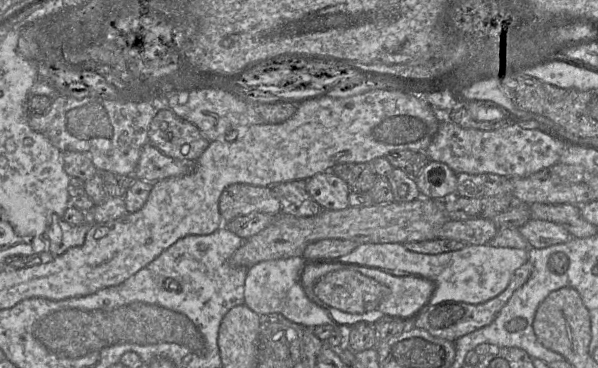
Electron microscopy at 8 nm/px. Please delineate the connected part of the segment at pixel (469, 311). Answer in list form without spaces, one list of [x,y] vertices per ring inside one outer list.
[[[527,262],[520,266],[513,274],[513,277],[507,286],[507,288],[498,296],[492,298],[491,300],[481,303],[481,304],[467,304],[464,302],[456,302],[456,301],[444,301],[443,303],[438,304],[436,308],[436,304],[431,306],[428,305],[428,308],[424,314],[422,314],[413,324],[412,326],[420,329],[424,329],[428,331],[431,335],[449,340],[455,341],[458,338],[474,332],[482,327],[485,327],[491,324],[494,319],[497,317],[501,309],[511,298],[513,293],[520,287],[522,287],[533,271],[533,266],[530,262]]]

